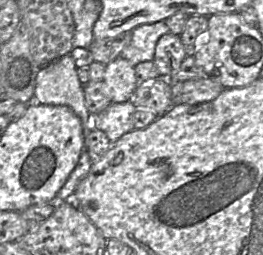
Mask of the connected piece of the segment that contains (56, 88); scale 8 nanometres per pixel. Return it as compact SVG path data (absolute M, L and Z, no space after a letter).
M67 54L40 68L36 77L34 96L40 104L68 106L80 118L85 137L85 132L92 129L92 117L85 105L83 86L77 75L76 63L72 56Z

